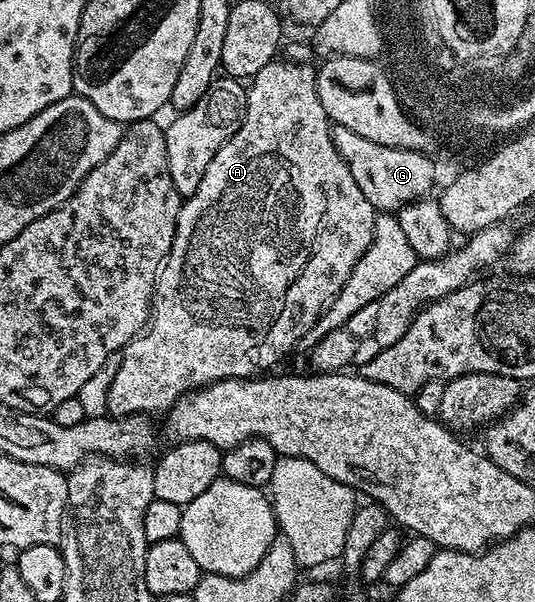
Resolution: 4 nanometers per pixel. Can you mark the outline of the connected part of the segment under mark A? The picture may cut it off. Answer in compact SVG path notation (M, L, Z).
M276 58L271 61L269 66L265 66L265 70L261 70L256 76L250 77L249 87L247 88L247 109L245 110L245 118L241 122L241 126L237 130L237 134L233 134L233 138L229 138L229 142L225 142L225 146L221 146L221 150L217 150L213 162L209 162L209 166L205 166L205 174L201 178L201 186L197 186L197 190L192 196L186 197L179 205L179 217L177 218L177 226L175 227L175 237L171 243L171 249L163 262L162 268L159 269L159 277L155 279L155 294L151 298L151 319L149 327L140 332L123 347L121 355L118 357L119 365L115 368L115 373L111 376L111 382L106 385L107 390L107 409L110 415L118 418L120 416L138 416L140 414L152 414L151 412L166 413L174 404L179 401L179 397L187 395L188 392L203 387L204 384L212 384L215 380L233 380L236 378L251 378L256 374L266 373L282 356L287 356L296 347L298 340L311 326L317 323L318 318L324 312L327 305L334 299L335 295L345 286L346 279L349 278L350 272L357 264L358 260L365 254L367 247L370 246L371 240L374 238L374 226L377 217L376 208L371 205L361 194L361 189L353 180L350 174L350 168L343 160L338 152L337 146L334 145L332 136L332 123L325 114L325 106L321 106L321 98L317 94L317 82L315 81L316 69L310 63L295 63L288 58Z

